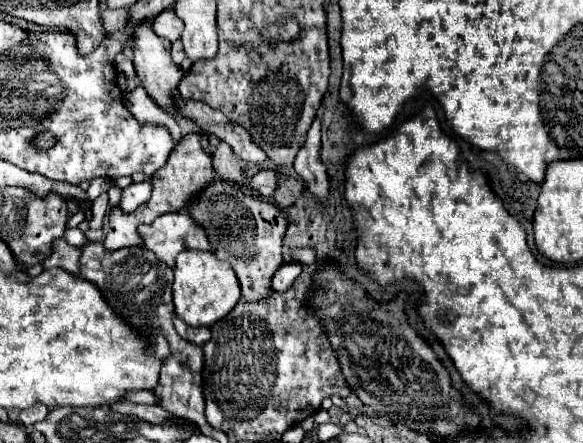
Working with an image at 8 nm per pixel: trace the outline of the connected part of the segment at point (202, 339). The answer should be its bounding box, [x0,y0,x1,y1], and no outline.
[174,315,210,345]

